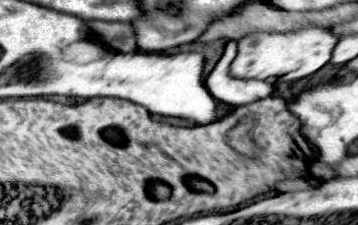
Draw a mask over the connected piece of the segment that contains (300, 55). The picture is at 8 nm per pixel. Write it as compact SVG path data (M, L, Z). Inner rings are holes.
M302 28L284 34L254 34L238 42L238 56L230 66L234 78L294 82L324 68L334 52L336 38L326 28Z

